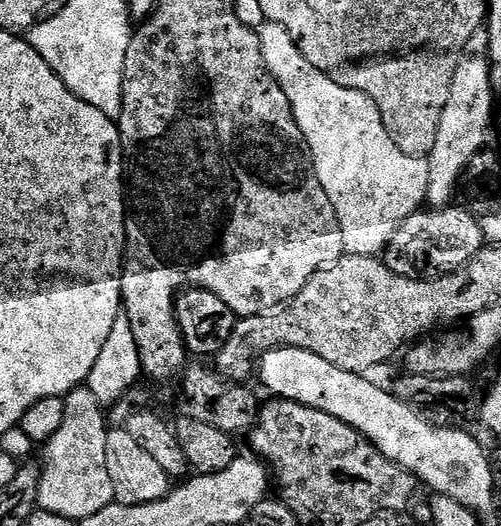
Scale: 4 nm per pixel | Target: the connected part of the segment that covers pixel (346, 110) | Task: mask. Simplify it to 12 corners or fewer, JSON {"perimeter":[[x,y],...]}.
{"perimeter":[[285,26],[258,29],[341,226],[379,256],[424,207],[429,166]]}

